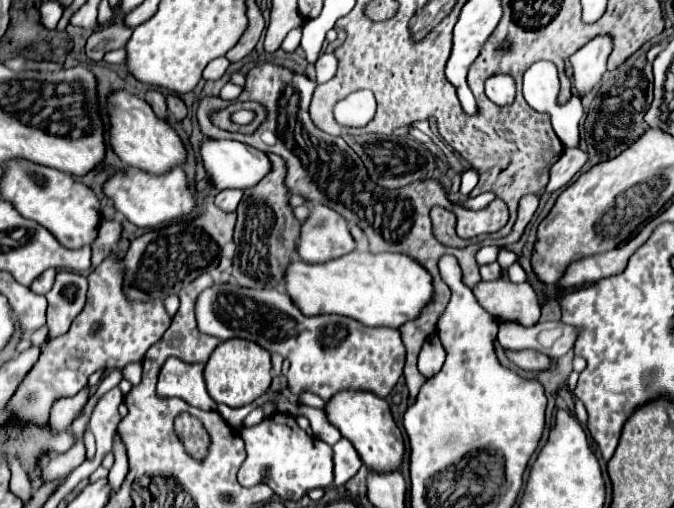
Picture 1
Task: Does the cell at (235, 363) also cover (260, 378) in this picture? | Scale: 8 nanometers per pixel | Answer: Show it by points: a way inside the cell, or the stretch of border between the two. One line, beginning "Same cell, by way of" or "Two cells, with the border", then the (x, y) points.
Same cell, by way of (246, 375)

